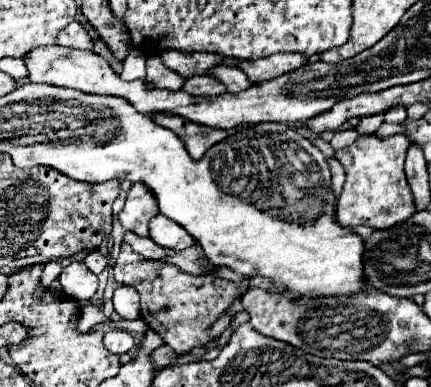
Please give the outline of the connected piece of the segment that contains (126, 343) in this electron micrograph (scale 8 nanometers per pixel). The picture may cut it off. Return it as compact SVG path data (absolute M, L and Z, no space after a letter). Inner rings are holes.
M112 330L104 336L104 346L112 352L112 354L124 354L130 352L130 348L134 346L134 338L130 336L130 332L124 330Z

